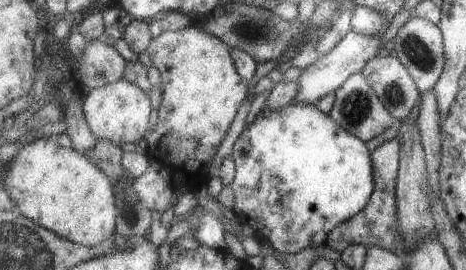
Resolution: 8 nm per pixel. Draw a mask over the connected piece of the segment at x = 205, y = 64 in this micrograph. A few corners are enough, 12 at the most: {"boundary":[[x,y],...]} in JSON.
{"boundary":[[202,28],[164,30],[148,168],[150,211],[200,191],[248,97],[231,47]]}

